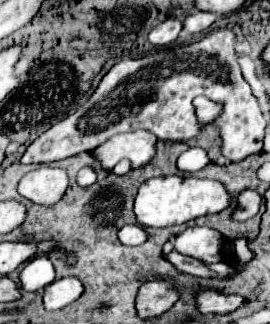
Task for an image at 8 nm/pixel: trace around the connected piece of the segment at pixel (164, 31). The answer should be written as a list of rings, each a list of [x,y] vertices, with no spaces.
[[[168,18],[168,20],[160,22],[160,24],[148,34],[148,40],[150,40],[150,44],[154,44],[154,46],[166,46],[166,44],[170,44],[170,42],[174,42],[174,40],[178,38],[180,30],[182,30],[182,22],[176,20],[176,18]]]

